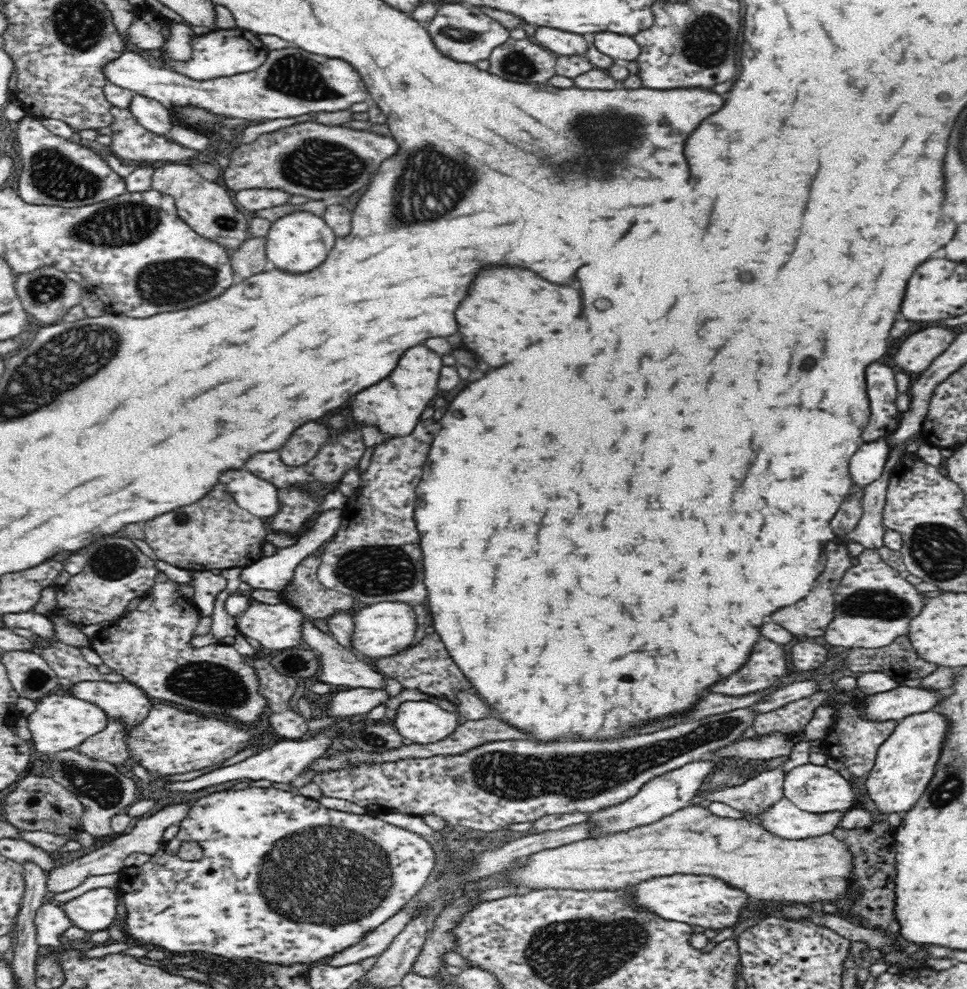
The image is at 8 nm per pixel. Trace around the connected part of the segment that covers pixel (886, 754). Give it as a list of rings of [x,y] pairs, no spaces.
[[[938,711],[914,713],[899,721],[890,737],[878,747],[875,765],[863,781],[880,814],[902,815],[920,800],[934,776],[946,730],[946,720]]]

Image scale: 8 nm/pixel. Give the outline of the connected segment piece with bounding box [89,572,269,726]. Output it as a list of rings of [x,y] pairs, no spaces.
[[[159,572],[145,600],[128,617],[115,622],[111,626],[100,629],[90,637],[89,647],[95,650],[106,666],[120,674],[129,684],[144,690],[148,697],[159,698],[160,701],[173,702],[187,711],[195,711],[200,715],[223,718],[252,726],[266,718],[268,702],[261,694],[259,674],[256,667],[246,663],[247,656],[240,654],[232,644],[215,642],[205,651],[197,651],[190,645],[194,630],[198,628],[199,608],[190,597],[182,597],[176,589],[176,583],[166,574]]]

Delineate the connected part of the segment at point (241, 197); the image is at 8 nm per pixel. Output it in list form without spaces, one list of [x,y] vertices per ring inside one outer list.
[[[276,188],[244,189],[236,192],[234,197],[240,206],[253,213],[258,210],[286,205],[291,199],[290,193]]]

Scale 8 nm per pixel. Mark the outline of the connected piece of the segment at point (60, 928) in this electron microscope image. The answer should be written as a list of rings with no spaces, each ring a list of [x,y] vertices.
[[[51,901],[40,905],[34,920],[37,943],[41,947],[58,946],[65,930],[68,930],[72,925],[71,919],[56,903]]]

